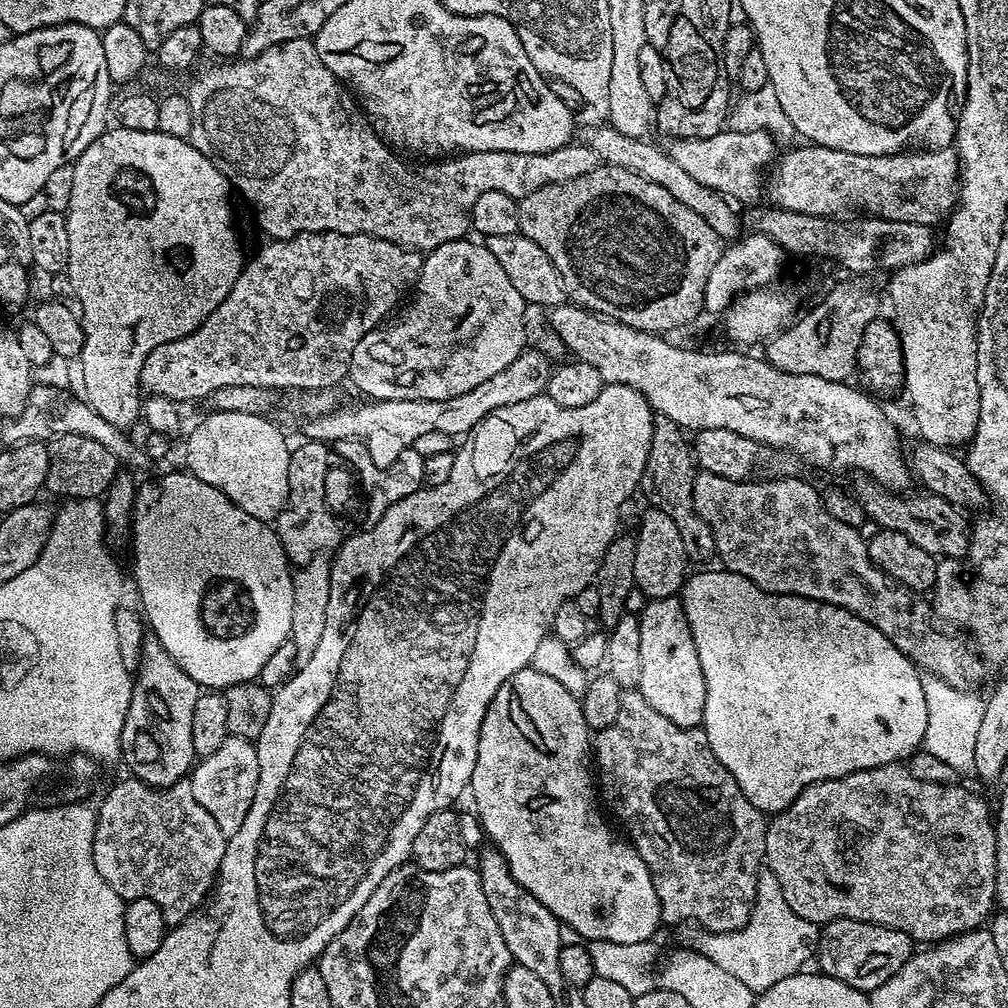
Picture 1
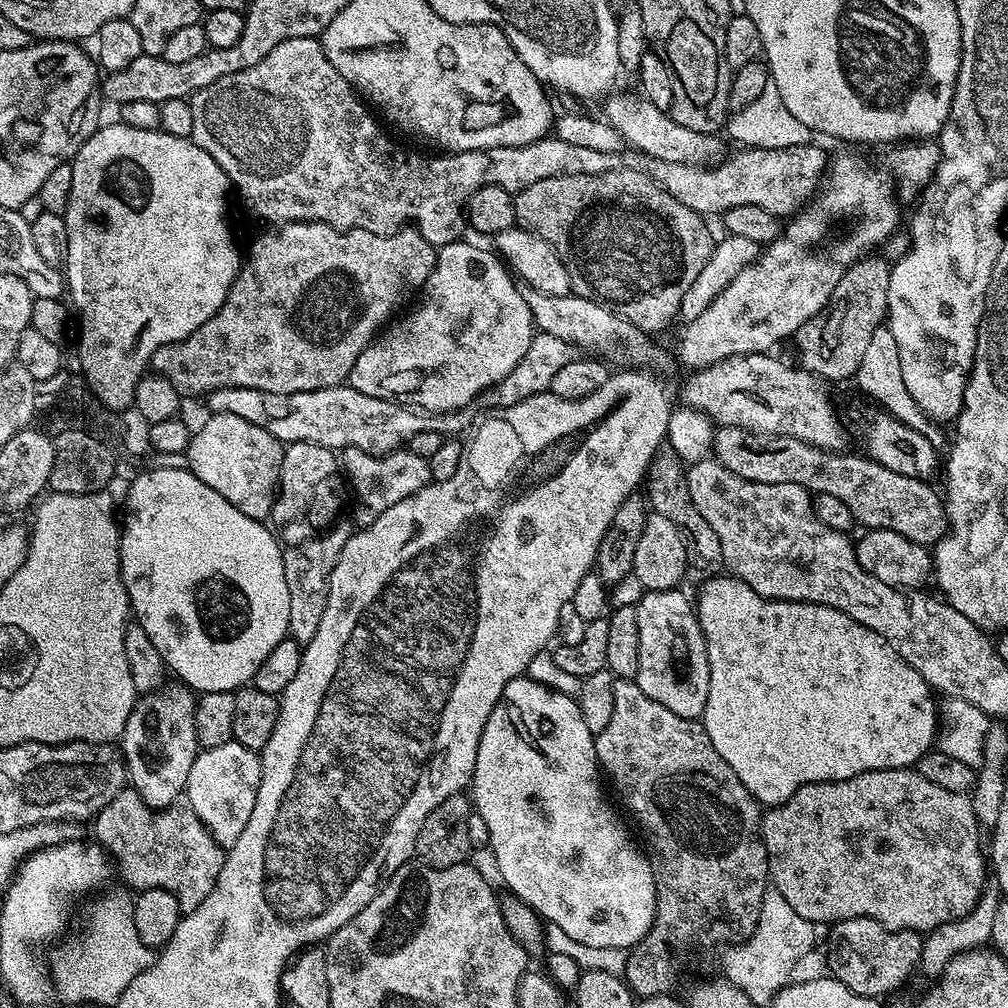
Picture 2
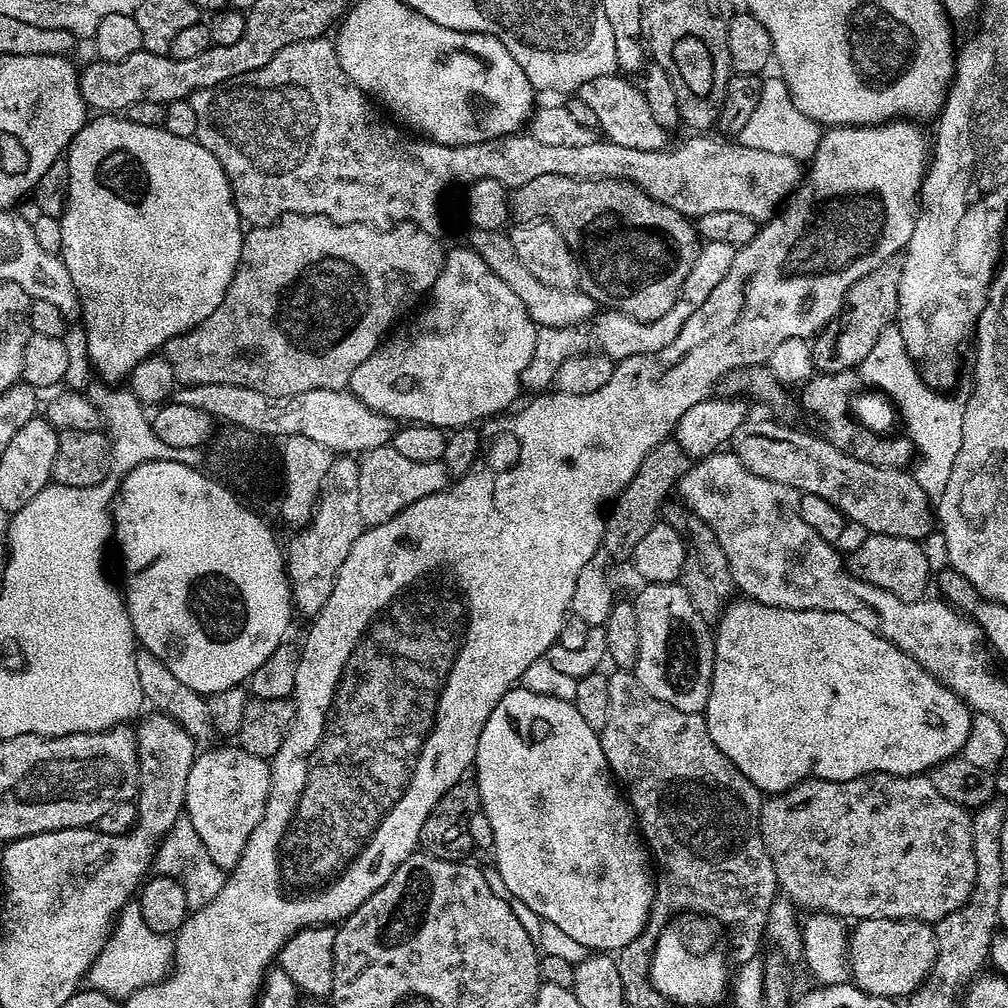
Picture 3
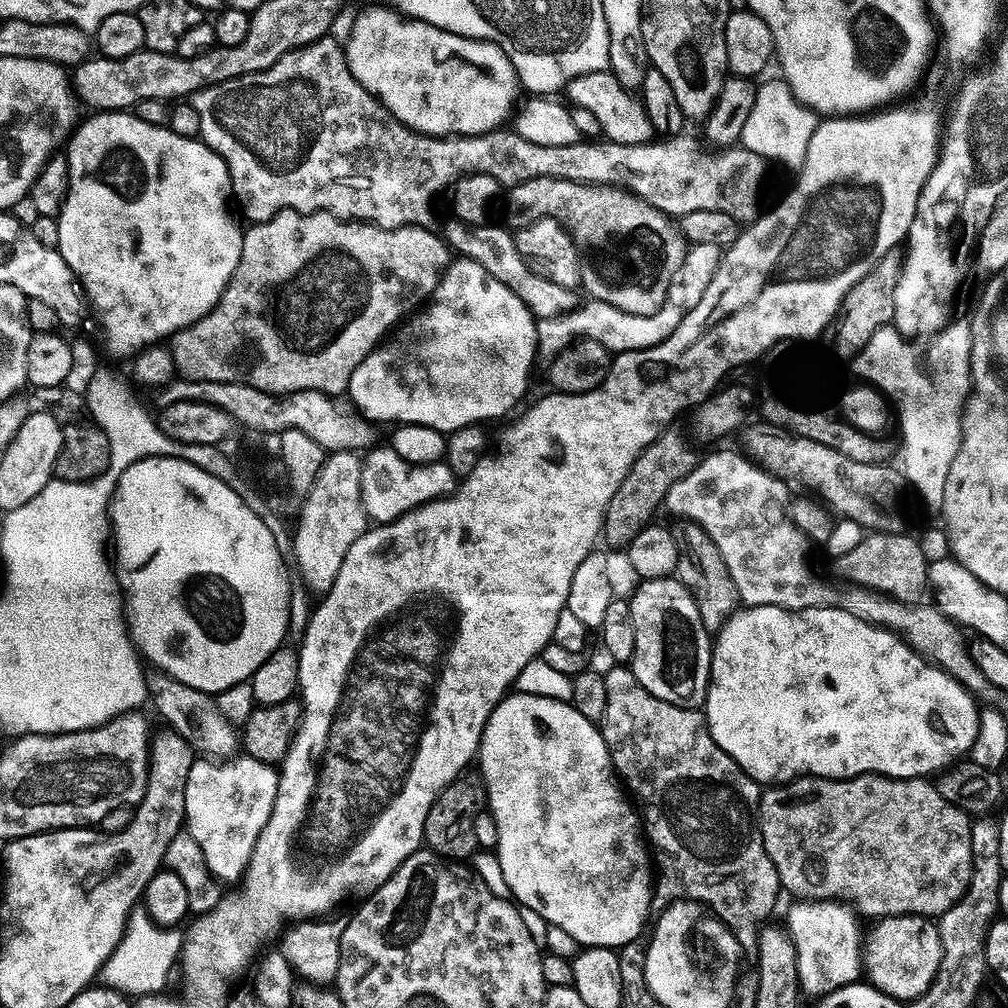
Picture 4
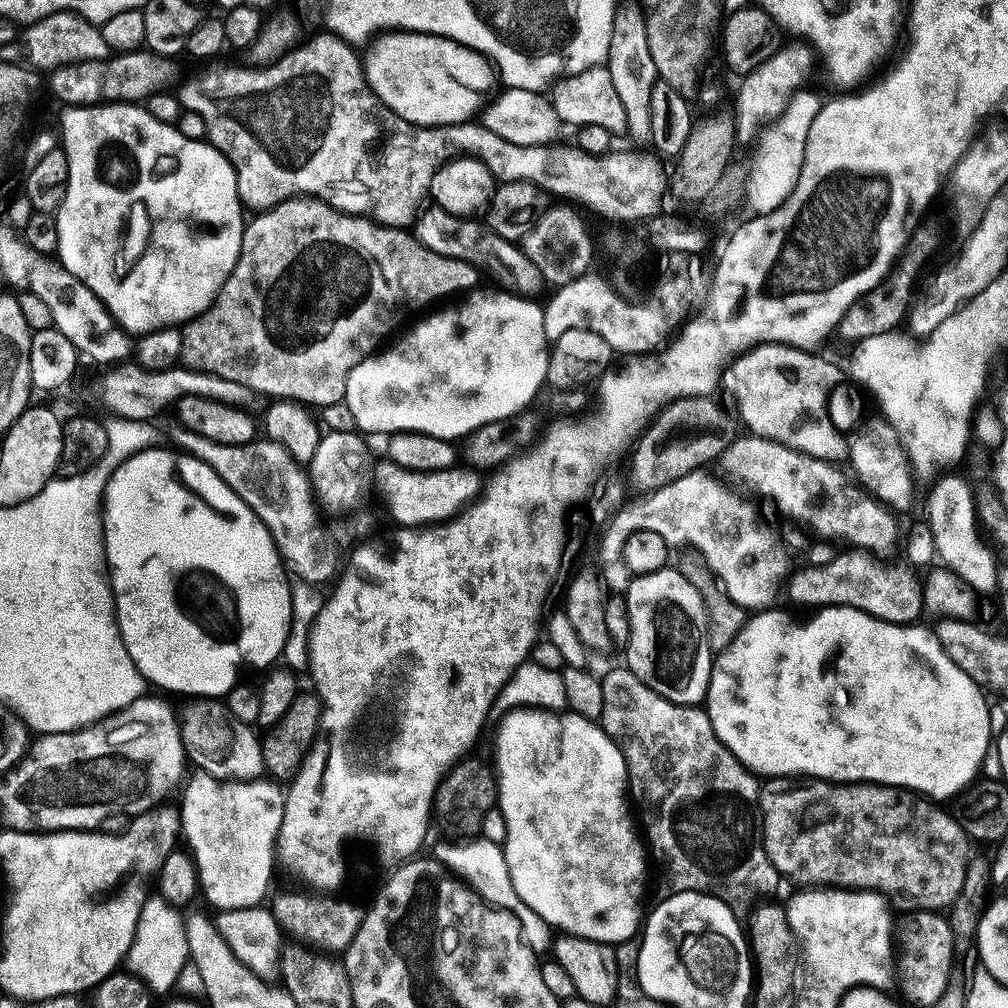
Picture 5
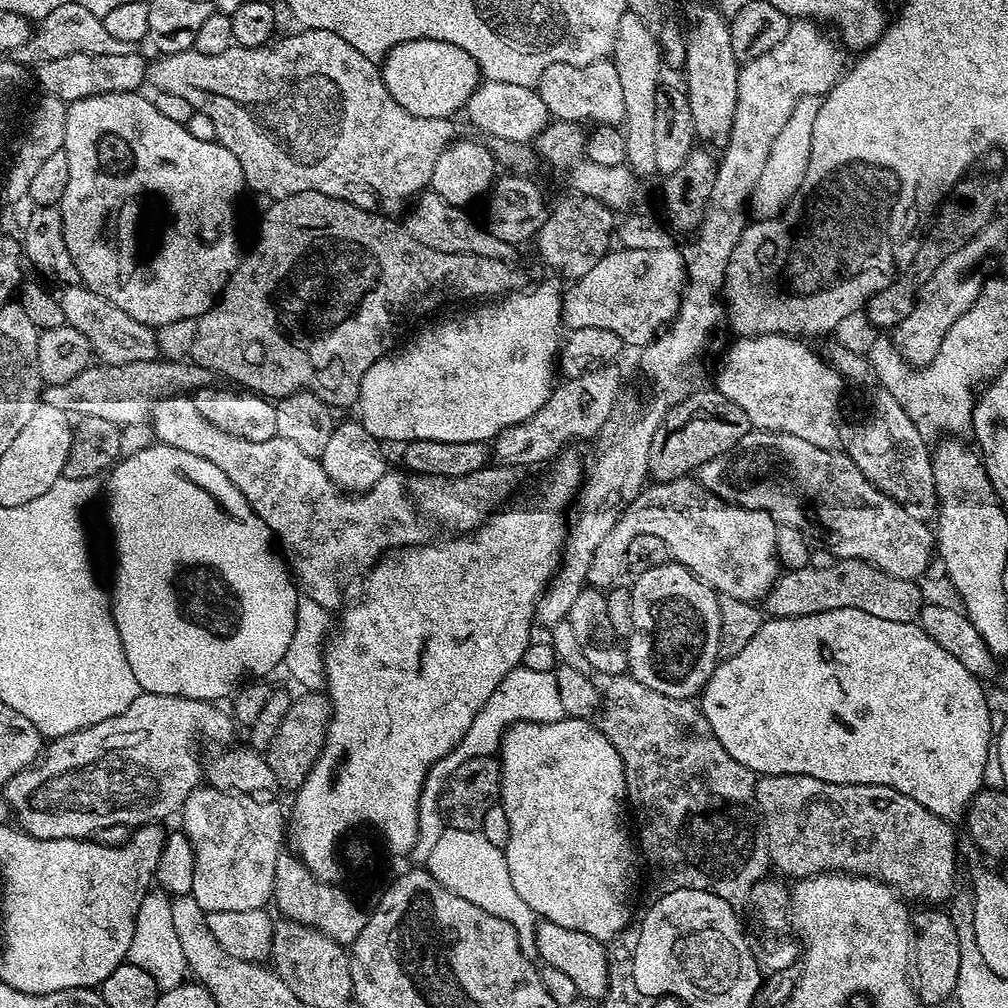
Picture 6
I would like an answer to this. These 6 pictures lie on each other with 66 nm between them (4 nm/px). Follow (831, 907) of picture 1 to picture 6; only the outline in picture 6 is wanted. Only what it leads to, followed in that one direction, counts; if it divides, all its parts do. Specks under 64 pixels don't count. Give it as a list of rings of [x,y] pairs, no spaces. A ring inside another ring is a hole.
[[[764,774],[757,779],[754,804],[768,844],[768,858],[775,871],[777,868],[795,878],[825,874],[871,878],[905,897],[928,900],[924,902],[932,906],[946,899],[956,884],[956,832],[953,825],[926,810],[922,802],[885,784],[835,784],[813,776]]]

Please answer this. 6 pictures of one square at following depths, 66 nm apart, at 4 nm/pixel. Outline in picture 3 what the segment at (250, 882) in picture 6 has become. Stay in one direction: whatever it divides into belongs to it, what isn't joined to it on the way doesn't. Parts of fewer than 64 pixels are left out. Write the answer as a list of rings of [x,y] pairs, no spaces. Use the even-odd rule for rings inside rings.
[[[239,746],[201,751],[190,766],[184,811],[198,832],[198,838],[202,838],[202,846],[206,846],[210,858],[214,858],[219,868],[231,870],[242,858],[250,834],[254,834],[254,828],[264,817],[271,785],[269,761],[246,754]]]

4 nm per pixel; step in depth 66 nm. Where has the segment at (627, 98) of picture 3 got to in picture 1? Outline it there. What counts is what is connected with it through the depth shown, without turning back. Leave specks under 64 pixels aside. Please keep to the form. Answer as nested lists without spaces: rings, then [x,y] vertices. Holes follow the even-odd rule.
[[[725,129],[718,134],[714,134],[705,140],[677,140],[671,141],[672,145],[666,148],[668,156],[674,158],[674,162],[678,162],[678,166],[682,166],[682,170],[686,170],[686,174],[690,174],[690,178],[698,178],[698,182],[702,182],[702,186],[710,186],[715,192],[733,201],[748,202],[746,204],[755,203],[759,196],[762,196],[762,184],[756,180],[758,172],[764,167],[769,167],[771,162],[777,155],[775,137],[769,135],[766,131],[730,131]]]

